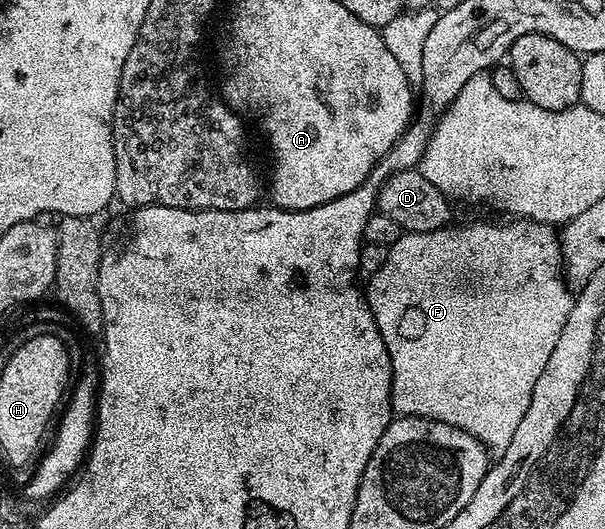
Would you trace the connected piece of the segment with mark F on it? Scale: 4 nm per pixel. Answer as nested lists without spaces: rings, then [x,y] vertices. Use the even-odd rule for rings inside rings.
[[[530,219],[508,222],[512,223],[504,223],[501,227],[495,227],[492,223],[464,223],[461,227],[449,225],[426,233],[410,231],[401,234],[400,239],[388,248],[386,261],[382,261],[382,269],[378,269],[378,273],[374,273],[367,280],[368,291],[366,287],[368,308],[390,353],[393,412],[400,417],[417,415],[462,429],[483,443],[492,453],[502,453],[506,445],[510,445],[522,417],[526,417],[534,385],[538,377],[542,377],[542,369],[546,369],[546,361],[550,361],[554,345],[558,345],[558,337],[566,326],[566,317],[570,317],[574,298],[573,292],[568,292],[570,287],[564,274],[564,254],[560,251],[557,228],[551,223],[533,223]]]

